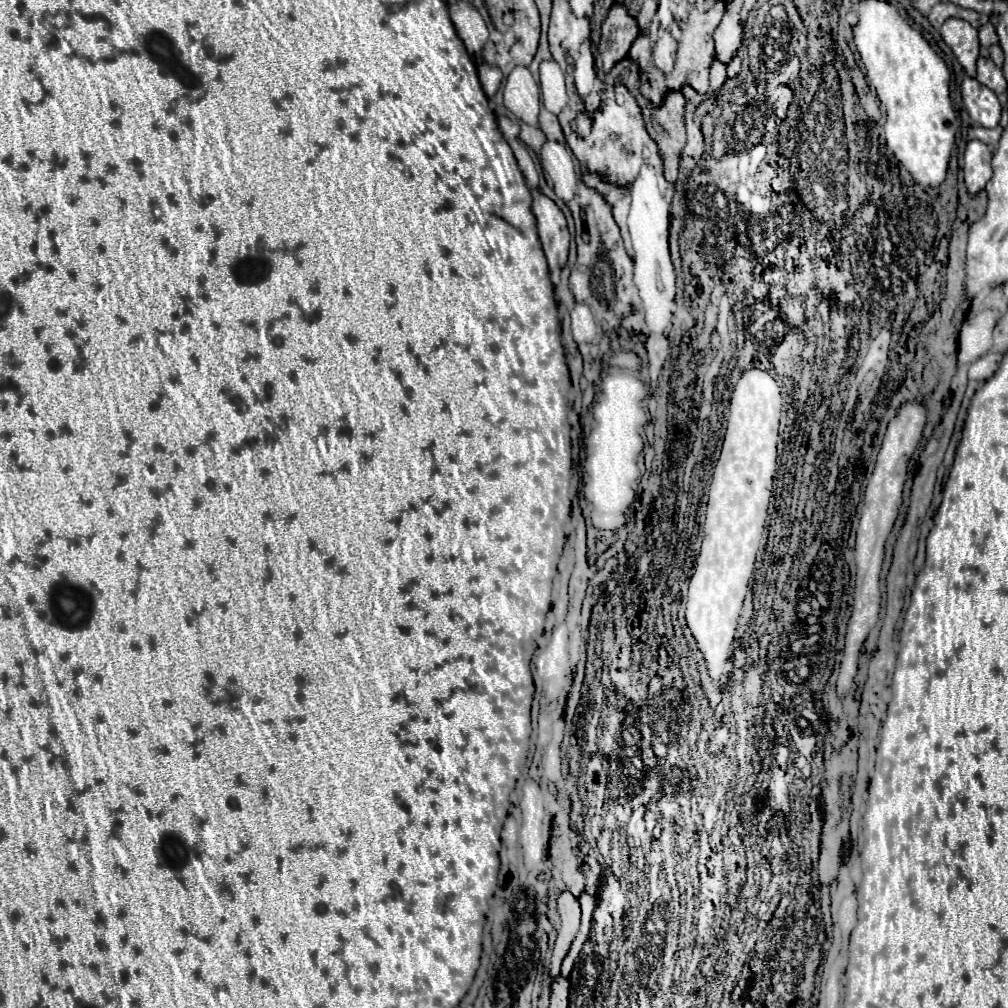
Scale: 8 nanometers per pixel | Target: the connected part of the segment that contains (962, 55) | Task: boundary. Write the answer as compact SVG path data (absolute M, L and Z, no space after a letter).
M946 19L940 27L940 35L944 43L952 49L958 63L964 67L968 77L976 75L976 59L978 59L978 31L964 19Z

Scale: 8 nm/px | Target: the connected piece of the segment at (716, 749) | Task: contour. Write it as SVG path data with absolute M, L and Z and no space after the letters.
M720 719L718 727L714 727L714 731L712 731L710 739L708 739L708 751L715 756L722 755L728 743L730 743L730 729L724 723L724 719Z

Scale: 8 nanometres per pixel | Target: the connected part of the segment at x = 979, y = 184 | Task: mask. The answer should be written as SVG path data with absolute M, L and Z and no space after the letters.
M970 141L964 153L964 183L968 195L978 195L992 177L992 155L990 149L982 141Z

